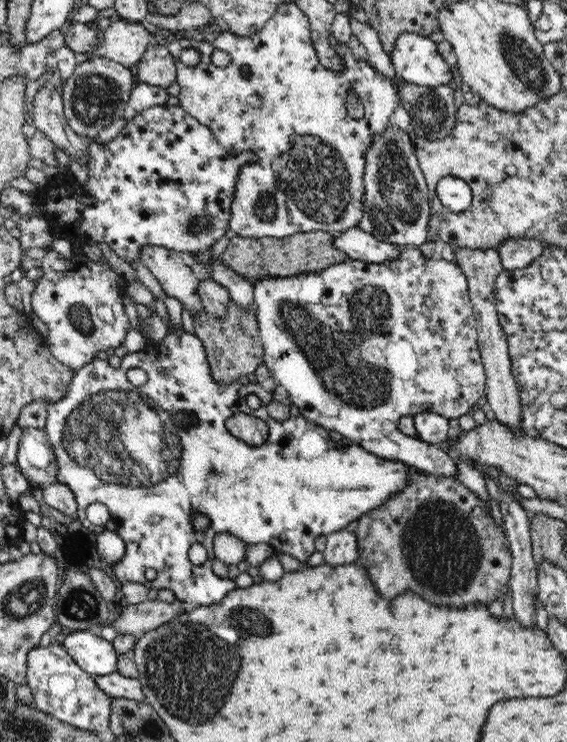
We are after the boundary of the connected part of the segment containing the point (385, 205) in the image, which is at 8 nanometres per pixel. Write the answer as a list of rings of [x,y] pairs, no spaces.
[[[393,122],[366,152],[364,164],[365,210],[359,228],[382,242],[403,248],[422,246],[428,240],[428,222],[432,217],[427,182],[419,167],[413,136]]]

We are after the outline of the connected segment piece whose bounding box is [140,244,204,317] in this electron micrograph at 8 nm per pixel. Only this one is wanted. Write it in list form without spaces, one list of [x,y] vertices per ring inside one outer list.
[[[154,244],[140,248],[140,260],[160,282],[167,296],[179,300],[192,317],[204,310],[198,297],[199,280],[181,253]]]

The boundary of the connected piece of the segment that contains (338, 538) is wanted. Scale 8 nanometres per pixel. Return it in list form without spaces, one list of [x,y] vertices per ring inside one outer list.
[[[344,528],[325,535],[324,563],[334,566],[356,564],[361,560],[356,535],[350,528]]]

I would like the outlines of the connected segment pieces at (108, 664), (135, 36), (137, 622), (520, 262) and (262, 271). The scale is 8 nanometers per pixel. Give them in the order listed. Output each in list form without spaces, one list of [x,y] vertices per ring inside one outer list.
[[[87,630],[75,631],[66,636],[63,647],[84,672],[97,676],[117,672],[119,653],[114,645]]]
[[[112,19],[104,32],[101,45],[91,56],[106,57],[134,70],[142,60],[146,48],[153,43],[153,32],[145,23]]]
[[[157,598],[140,604],[125,604],[119,610],[119,618],[112,625],[119,635],[141,636],[184,613],[184,604],[181,603],[184,603],[183,600],[177,598],[173,603]]]
[[[509,238],[498,248],[502,266],[506,270],[526,268],[543,253],[544,244],[534,238]]]
[[[323,230],[312,232],[296,232],[284,238],[264,236],[260,239],[249,239],[235,235],[229,240],[221,254],[224,266],[231,268],[236,274],[247,278],[251,283],[258,278],[284,278],[298,276],[309,272],[318,272],[333,264],[340,264],[350,258],[341,250],[333,247],[336,234]]]

